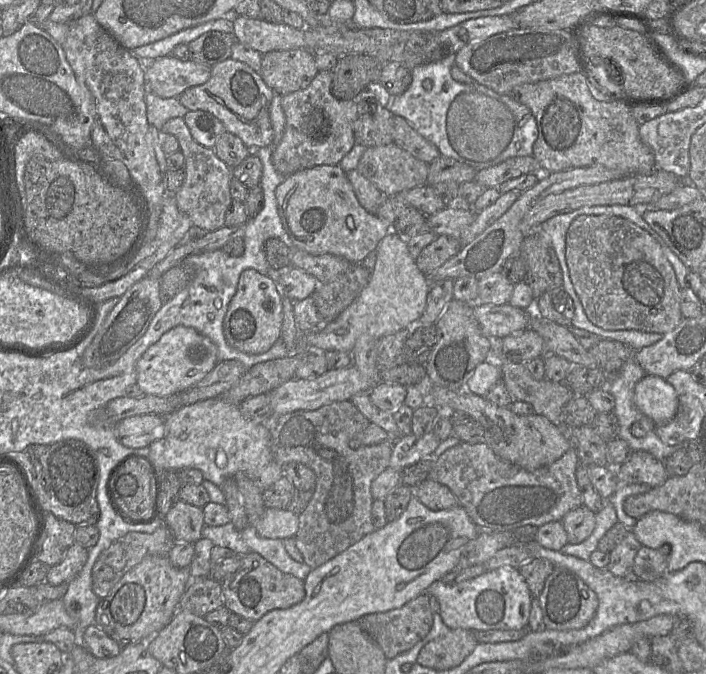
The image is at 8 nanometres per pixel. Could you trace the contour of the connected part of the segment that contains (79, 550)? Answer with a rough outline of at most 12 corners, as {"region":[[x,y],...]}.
{"region":[[75,542],[59,564],[48,568],[45,582],[75,579],[88,550]]}

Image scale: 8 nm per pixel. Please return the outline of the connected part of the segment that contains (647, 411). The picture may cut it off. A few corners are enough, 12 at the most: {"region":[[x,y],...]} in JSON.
{"region":[[645,375],[634,389],[636,407],[656,425],[677,414],[675,388]]}

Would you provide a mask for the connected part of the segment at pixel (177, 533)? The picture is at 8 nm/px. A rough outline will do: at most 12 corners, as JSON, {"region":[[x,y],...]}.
{"region":[[179,500],[162,520],[176,542],[202,537],[203,509]]}

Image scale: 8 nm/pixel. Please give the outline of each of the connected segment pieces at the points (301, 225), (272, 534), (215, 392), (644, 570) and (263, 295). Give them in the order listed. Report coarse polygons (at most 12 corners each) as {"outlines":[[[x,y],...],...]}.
{"outlines":[[[339,165],[277,186],[286,242],[360,264],[392,231]],[[266,508],[251,526],[263,538],[291,538],[298,516]],[[219,361],[201,381],[174,393],[177,407],[221,396],[247,370]],[[642,545],[631,577],[645,582],[667,572],[670,546]],[[240,274],[223,322],[227,342],[267,352],[282,333],[270,276]]]}

